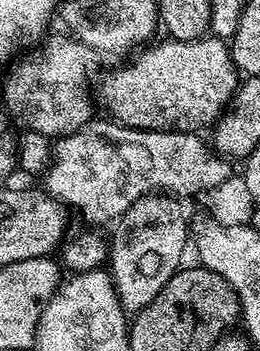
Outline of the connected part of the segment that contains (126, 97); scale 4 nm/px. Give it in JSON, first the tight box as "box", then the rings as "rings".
{"box":[97,36,241,134],"rings":[[[204,36],[196,42],[166,41],[156,41],[140,49],[128,66],[119,66],[107,75],[102,75],[103,83],[97,86],[102,109],[104,106],[111,113],[108,115],[120,126],[132,126],[134,130],[173,130],[189,134],[202,131],[202,126],[214,127],[241,81],[240,71],[235,69],[235,61],[231,59],[230,45],[224,39],[214,36]]]}

